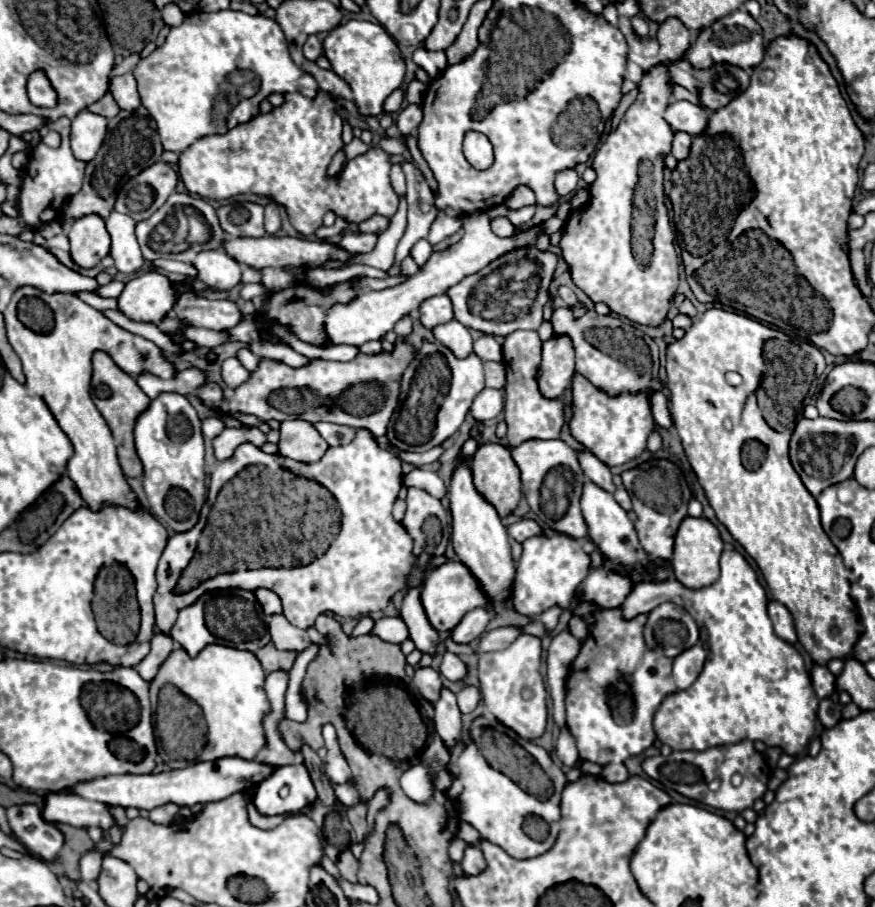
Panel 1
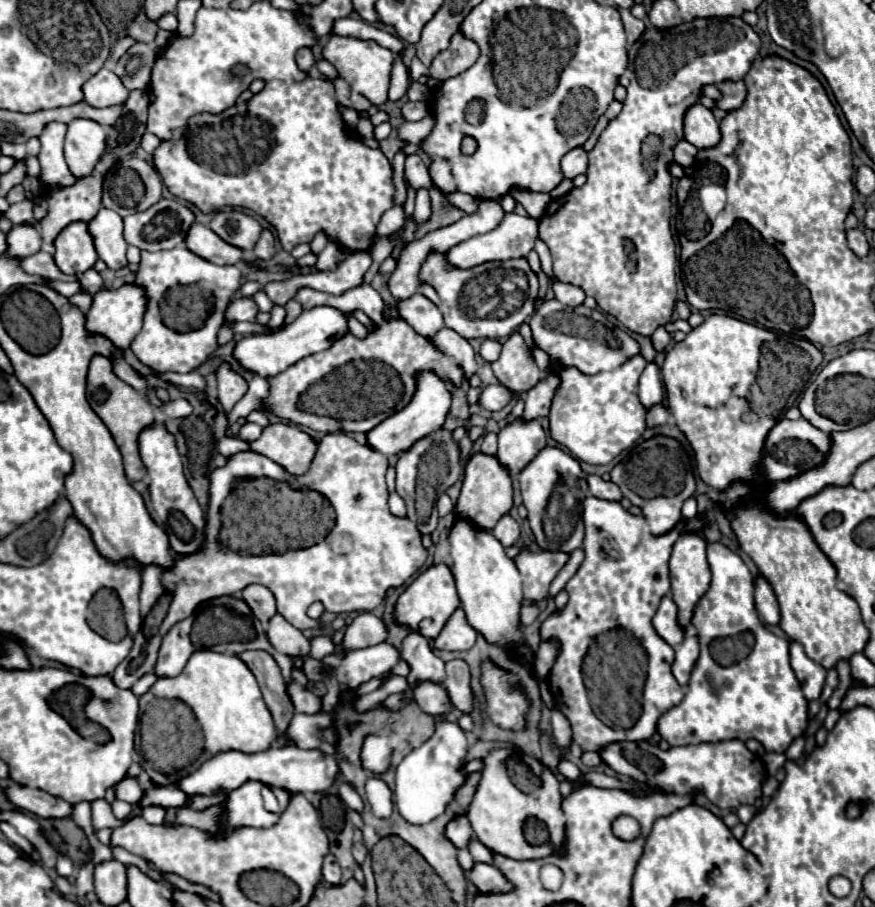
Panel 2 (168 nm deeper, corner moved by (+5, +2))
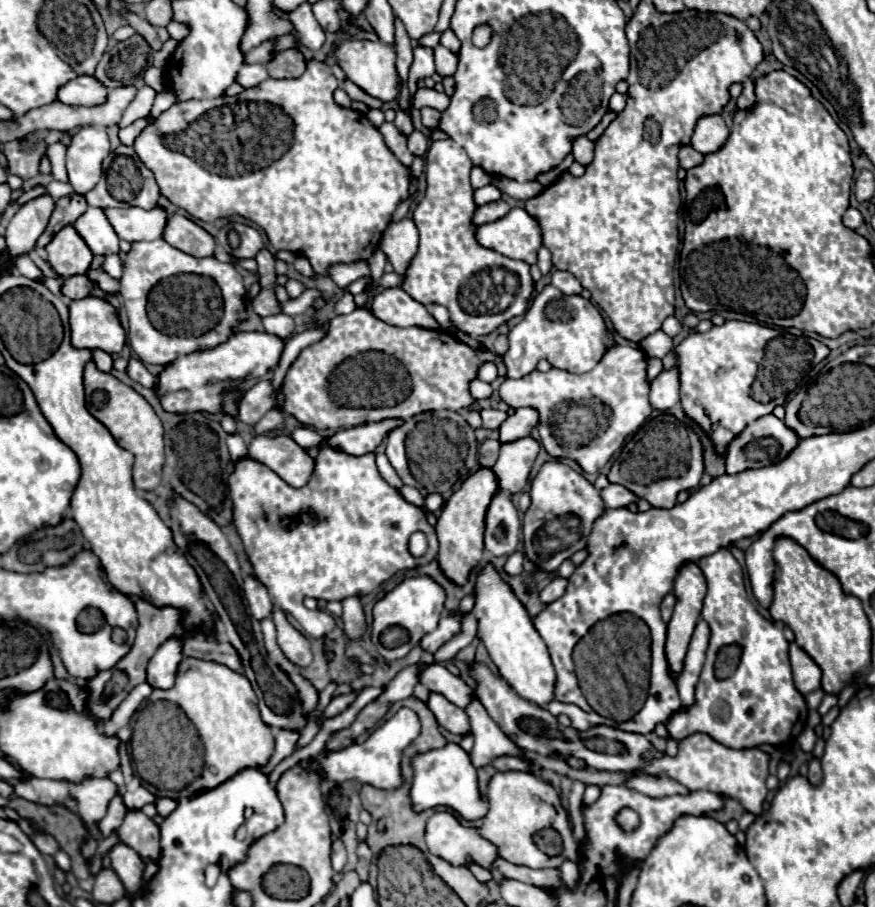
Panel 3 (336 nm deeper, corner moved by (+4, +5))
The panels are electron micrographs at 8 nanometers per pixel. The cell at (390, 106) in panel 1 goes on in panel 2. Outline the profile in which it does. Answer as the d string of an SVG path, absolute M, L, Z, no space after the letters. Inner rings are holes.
M398 53L394 57L394 67L392 67L392 81L390 81L390 101L398 101L400 97L406 95L410 87L410 75L408 75L408 67L402 63L402 53Z

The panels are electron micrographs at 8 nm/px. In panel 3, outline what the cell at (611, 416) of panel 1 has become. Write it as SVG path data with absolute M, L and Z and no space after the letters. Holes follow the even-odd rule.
M613 346L613 350L609 350L609 354L605 354L605 358L587 374L571 374L561 368L551 368L549 372L535 370L533 374L527 374L519 380L507 378L499 386L499 396L511 408L533 406L535 410L539 410L541 444L553 458L571 458L579 462L585 472L597 472L611 460L619 446L623 446L625 438L629 434L635 434L653 412L647 398L649 384L645 382L645 366L647 356L643 350L629 346Z

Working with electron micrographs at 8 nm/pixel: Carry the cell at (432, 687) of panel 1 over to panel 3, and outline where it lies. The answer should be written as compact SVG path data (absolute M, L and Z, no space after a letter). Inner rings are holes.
M431 692L429 700L427 700L427 706L435 714L437 722L443 728L447 728L449 732L453 732L453 734L467 734L471 730L469 720L465 718L465 712L459 706L455 706L453 702L449 702L443 694Z

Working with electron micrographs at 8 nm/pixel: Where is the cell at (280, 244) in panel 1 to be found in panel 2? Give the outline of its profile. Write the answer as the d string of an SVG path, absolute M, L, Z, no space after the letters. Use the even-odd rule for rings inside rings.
M196 223L192 229L188 229L188 237L184 239L186 247L196 253L198 257L204 257L206 261L212 261L216 265L236 265L242 263L242 249L236 249L228 243L224 243L212 229Z

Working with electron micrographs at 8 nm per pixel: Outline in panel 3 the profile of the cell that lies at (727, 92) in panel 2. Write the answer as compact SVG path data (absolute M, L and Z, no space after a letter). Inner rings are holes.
M745 80L743 82L743 92L737 98L737 106L739 108L749 108L749 106L753 106L753 102L755 102L755 94L753 94L753 88L751 88L751 80Z

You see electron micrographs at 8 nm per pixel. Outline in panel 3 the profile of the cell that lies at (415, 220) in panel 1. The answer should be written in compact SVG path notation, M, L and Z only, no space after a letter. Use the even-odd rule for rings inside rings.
M413 130L413 134L407 138L407 146L409 146L411 154L415 154L415 156L425 156L425 152L427 152L427 148L429 148L429 140L427 140L425 134Z

